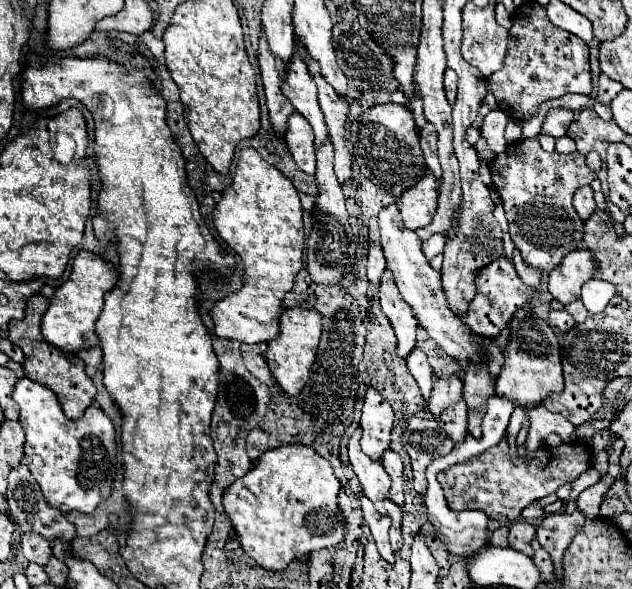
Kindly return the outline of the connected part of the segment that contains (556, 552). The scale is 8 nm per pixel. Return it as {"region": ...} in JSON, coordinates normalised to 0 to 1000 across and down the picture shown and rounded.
{"region":[[[908,866],[905,873],[861,876],[848,893],[848,913],[873,944],[877,964],[889,968],[889,941],[905,920],[905,910],[924,893],[924,886],[927,886],[924,869]]]}

